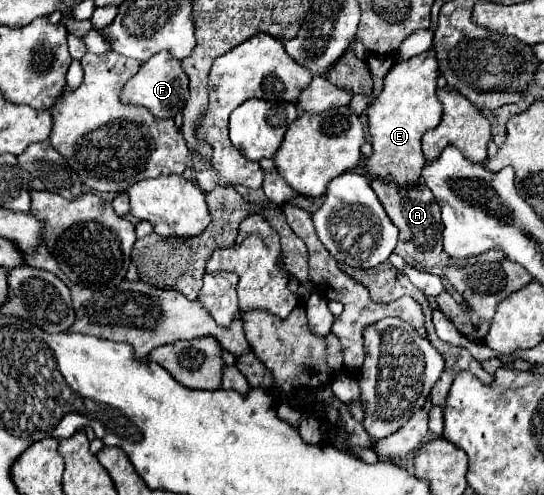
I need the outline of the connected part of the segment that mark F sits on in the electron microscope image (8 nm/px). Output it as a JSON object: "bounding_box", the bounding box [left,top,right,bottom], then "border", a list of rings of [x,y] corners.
{"bounding_box":[120,53,188,119],"border":[[[156,53],[146,63],[140,65],[140,71],[124,85],[120,101],[126,105],[146,107],[156,119],[172,119],[180,113],[188,101],[188,77],[180,67],[180,61],[170,57],[170,53]]]}

